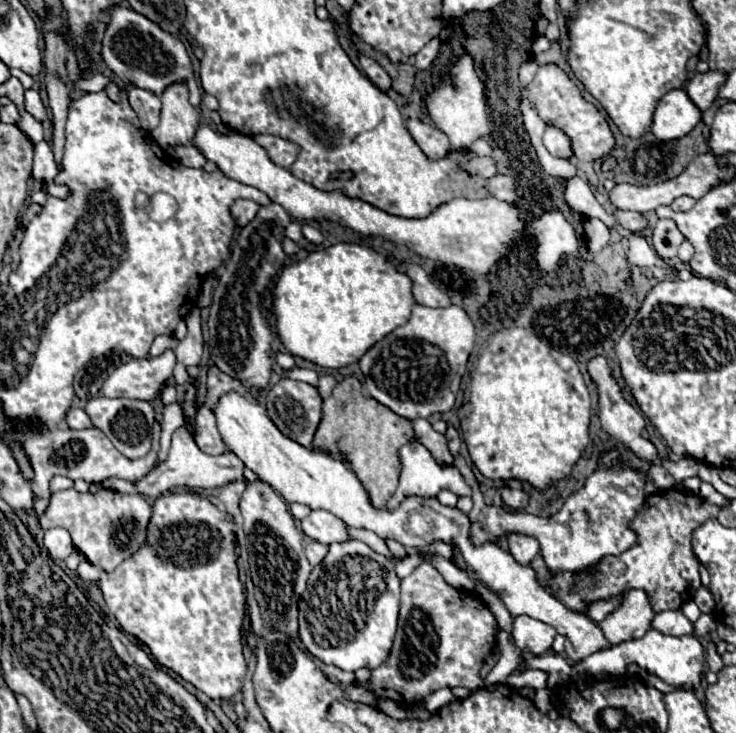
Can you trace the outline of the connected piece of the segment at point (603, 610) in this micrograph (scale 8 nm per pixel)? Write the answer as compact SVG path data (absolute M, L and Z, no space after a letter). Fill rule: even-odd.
M611 597L609 601L597 601L597 603L591 603L587 615L589 615L593 621L601 621L607 613L611 613L613 609L619 607L621 599L623 599L623 597Z

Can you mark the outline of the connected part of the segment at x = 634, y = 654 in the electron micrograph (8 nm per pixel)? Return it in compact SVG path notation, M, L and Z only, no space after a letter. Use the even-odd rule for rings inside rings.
M649 629L641 639L631 639L619 645L613 645L611 649L603 649L581 661L579 665L573 667L573 677L581 679L587 675L595 677L607 677L607 675L623 675L629 663L637 663L651 675L657 675L665 683L681 689L697 689L701 685L701 675L703 675L703 665L705 665L705 651L703 645L695 635L683 635L683 637L673 637L673 635L663 635L655 629Z

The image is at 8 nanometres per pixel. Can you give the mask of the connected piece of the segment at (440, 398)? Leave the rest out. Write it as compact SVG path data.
M415 303L411 319L377 341L361 359L365 387L373 399L405 419L429 417L453 409L469 353L475 343L475 327L469 315L457 307L425 307Z

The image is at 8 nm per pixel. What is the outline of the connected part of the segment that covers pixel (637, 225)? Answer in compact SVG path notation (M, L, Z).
M617 209L613 213L613 219L615 219L617 225L621 225L623 229L627 229L631 233L647 227L647 219L641 213L633 213L633 211L621 211L621 209Z

